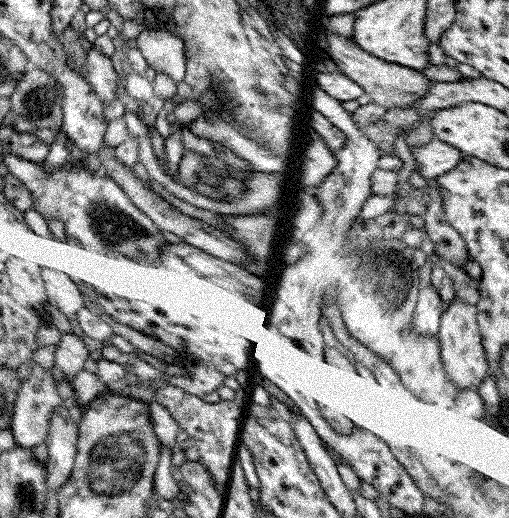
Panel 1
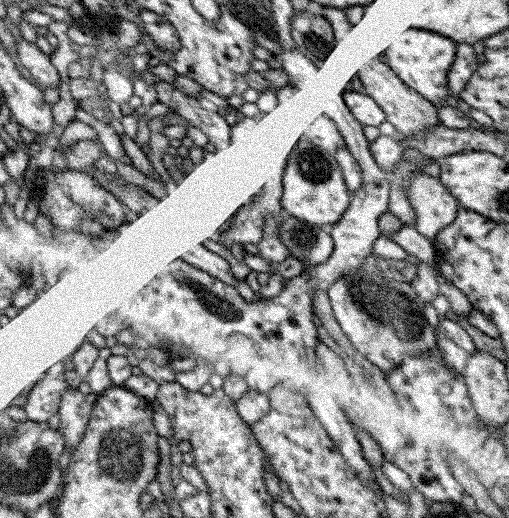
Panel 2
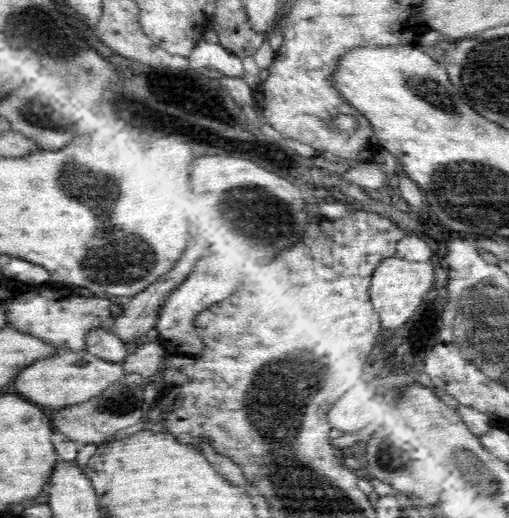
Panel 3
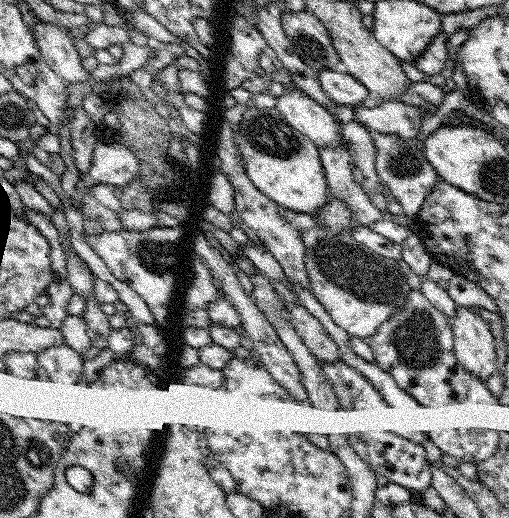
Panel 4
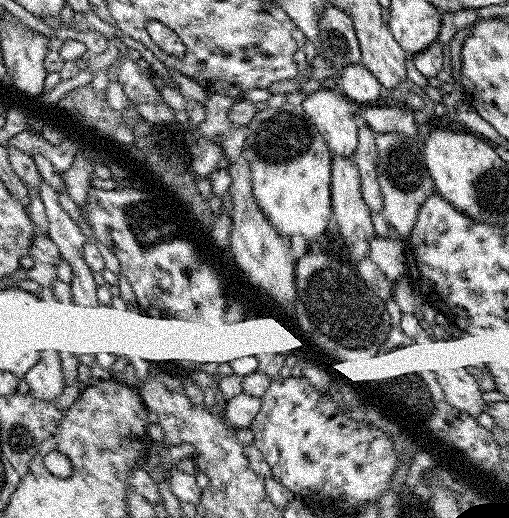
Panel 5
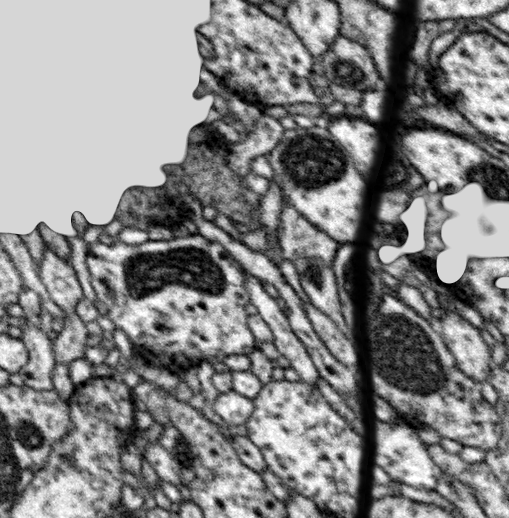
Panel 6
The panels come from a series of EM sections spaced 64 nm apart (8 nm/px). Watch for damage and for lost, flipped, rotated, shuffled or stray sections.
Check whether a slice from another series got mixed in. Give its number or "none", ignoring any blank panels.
3

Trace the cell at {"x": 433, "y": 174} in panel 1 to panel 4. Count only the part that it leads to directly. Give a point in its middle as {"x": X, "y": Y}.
{"x": 400, "y": 162}

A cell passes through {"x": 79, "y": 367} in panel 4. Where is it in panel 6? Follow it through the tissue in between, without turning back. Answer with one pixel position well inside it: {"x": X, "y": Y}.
{"x": 37, "y": 373}

